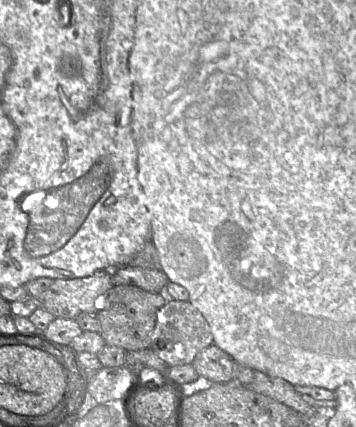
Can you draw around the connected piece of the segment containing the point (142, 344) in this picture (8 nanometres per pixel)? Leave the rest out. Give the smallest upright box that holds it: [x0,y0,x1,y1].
[96,284,166,351]

